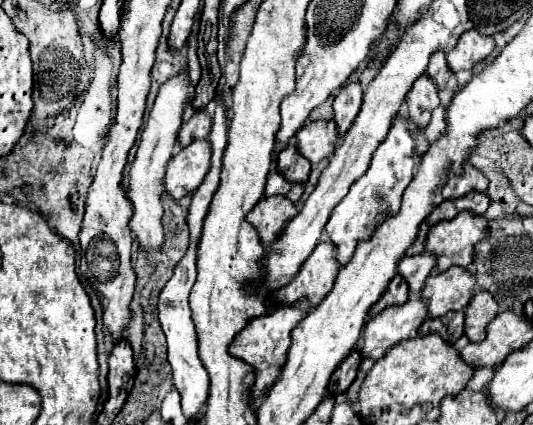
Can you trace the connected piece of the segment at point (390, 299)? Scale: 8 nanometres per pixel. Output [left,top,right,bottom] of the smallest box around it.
[368,274,408,318]

